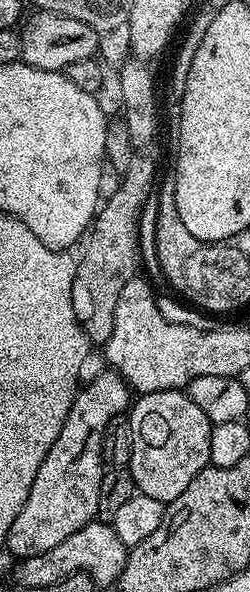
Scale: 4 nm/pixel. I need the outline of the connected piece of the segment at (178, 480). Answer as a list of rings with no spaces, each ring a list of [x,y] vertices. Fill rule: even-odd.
[[[179,389],[141,393],[131,402],[127,414],[132,432],[132,454],[127,470],[137,490],[150,499],[173,501],[190,487],[190,479],[210,464],[210,431],[213,423],[202,410]]]

